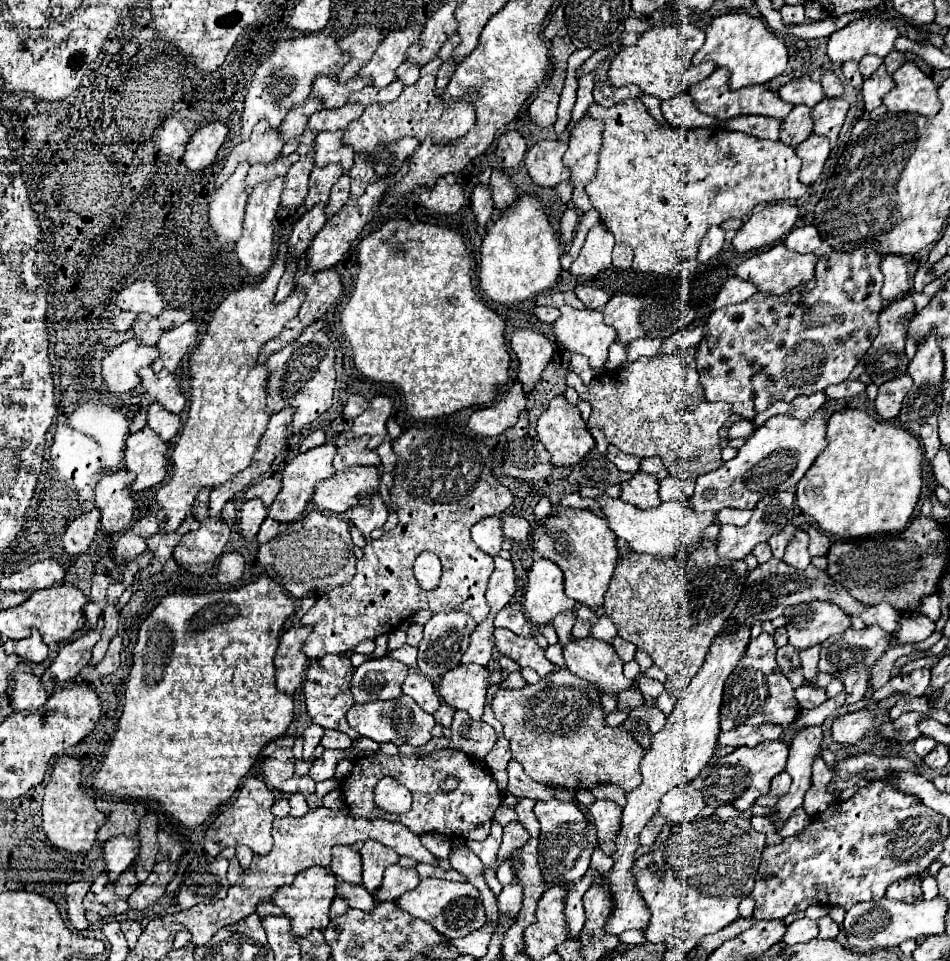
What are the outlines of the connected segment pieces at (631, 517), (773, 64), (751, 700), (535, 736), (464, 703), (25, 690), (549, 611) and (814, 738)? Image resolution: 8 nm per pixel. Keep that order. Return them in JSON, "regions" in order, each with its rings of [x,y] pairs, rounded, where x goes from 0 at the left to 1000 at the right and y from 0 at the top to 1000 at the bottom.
{"regions":[[[[629,516],[627,518],[636,539],[640,543],[640,549],[653,560],[657,562],[667,574],[674,576],[686,576],[686,579],[709,579],[716,570],[716,566],[724,566],[735,570],[737,568],[737,556],[739,552],[747,545],[754,543],[754,537],[739,537],[735,533],[724,533],[722,524],[716,522],[697,522],[691,529],[669,529],[667,524],[655,522],[653,518],[640,518],[640,516]]],[[[760,15],[754,17],[743,29],[743,44],[731,56],[728,67],[735,69],[743,62],[749,62],[754,69],[766,71],[771,75],[768,92],[777,94],[783,89],[806,87],[813,81],[821,79],[827,73],[829,52],[827,46],[800,19],[792,19],[789,15]]],[[[802,658],[798,664],[789,666],[787,678],[783,681],[783,687],[779,687],[775,699],[766,703],[766,712],[762,714],[762,730],[758,737],[758,758],[760,760],[773,760],[781,753],[821,753],[832,755],[840,743],[842,735],[836,726],[836,716],[825,706],[817,691],[817,670],[815,664],[806,658]]],[[[587,695],[564,712],[554,712],[545,718],[524,718],[518,726],[518,739],[531,755],[531,766],[537,770],[539,789],[552,797],[552,803],[575,818],[600,820],[602,824],[619,822],[629,816],[648,816],[659,826],[674,816],[674,789],[678,778],[657,760],[657,755],[640,755],[636,751],[638,741],[632,735],[632,720],[625,712],[602,703],[596,695]]],[[[484,691],[465,703],[461,722],[478,739],[488,739],[505,749],[514,718],[514,697],[503,691]]],[[[19,701],[15,706],[13,733],[17,735],[17,739],[38,741],[48,733],[51,724],[53,722],[46,718],[44,708],[40,703],[36,703],[36,701]]],[[[566,581],[562,583],[552,620],[552,637],[562,649],[579,649],[585,639],[594,635],[604,635],[606,626],[602,626],[594,618],[594,597],[587,587]]],[[[848,755],[844,758],[836,770],[834,770],[834,789],[829,789],[827,803],[834,807],[834,820],[827,828],[821,830],[821,835],[815,839],[817,847],[813,851],[813,857],[817,862],[823,860],[823,855],[844,839],[846,826],[853,820],[853,807],[855,807],[855,795],[861,787],[865,787],[865,755]]]]}

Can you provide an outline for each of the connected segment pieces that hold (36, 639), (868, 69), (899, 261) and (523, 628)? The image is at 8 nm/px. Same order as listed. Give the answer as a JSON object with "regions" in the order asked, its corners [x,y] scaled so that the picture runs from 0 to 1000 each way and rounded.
{"regions":[[[[34,658],[25,666],[6,666],[2,674],[6,681],[19,681],[29,689],[44,689],[51,683],[51,672],[44,668],[42,658]]],[[[909,58],[905,62],[905,75],[907,75],[907,79],[909,81],[916,81],[926,67],[928,67],[928,60],[926,58]]],[[[945,264],[933,266],[928,271],[928,283],[931,283],[931,298],[928,298],[928,310],[931,314],[939,314],[952,306],[960,306],[966,308],[960,300],[958,300],[958,291],[956,291],[956,279],[954,279],[954,271]]],[[[535,629],[535,631],[531,631],[531,633],[522,639],[520,651],[535,653],[535,656],[539,656],[541,660],[547,660],[547,662],[556,662],[556,660],[558,660],[558,653],[560,653],[560,649],[558,649],[556,643],[552,641],[547,629]]]]}

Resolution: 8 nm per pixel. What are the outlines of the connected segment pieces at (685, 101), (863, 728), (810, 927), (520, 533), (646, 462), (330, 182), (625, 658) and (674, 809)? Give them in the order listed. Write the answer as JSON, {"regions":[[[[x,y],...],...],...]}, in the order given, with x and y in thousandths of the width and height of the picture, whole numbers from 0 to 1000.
{"regions":[[[[718,96],[714,100],[699,104],[697,106],[697,121],[701,123],[701,127],[705,127],[714,133],[743,133],[743,131],[754,129],[754,125],[749,121],[733,114],[724,96]]],[[[914,739],[882,745],[876,751],[876,770],[884,774],[901,774],[918,758],[918,749],[920,743]]],[[[840,955],[827,966],[825,980],[827,982],[840,982],[840,980],[851,980],[861,974],[861,959],[853,955]]],[[[531,537],[528,539],[528,549],[531,549],[531,558],[537,560],[539,564],[543,564],[543,566],[556,566],[558,545],[552,539]]],[[[688,475],[688,477],[678,477],[676,483],[674,483],[674,489],[684,491],[684,493],[691,493],[693,499],[697,499],[697,497],[703,495],[703,489],[699,487],[699,483],[697,483],[697,479],[695,479],[693,475]]],[[[345,171],[341,175],[331,173],[328,181],[326,181],[326,196],[324,196],[324,204],[320,208],[322,219],[328,216],[335,210],[343,210],[347,204],[347,196],[356,189],[356,185],[362,181],[362,175],[358,171]]],[[[648,662],[644,666],[644,672],[646,672],[648,681],[655,685],[655,689],[663,689],[667,685],[667,681],[669,681],[669,672],[663,670],[663,668],[659,668],[659,666],[655,666],[653,662]]],[[[722,816],[716,820],[707,820],[705,824],[699,826],[695,845],[707,855],[724,855],[735,851],[741,839],[743,839],[741,828],[726,816]]]]}

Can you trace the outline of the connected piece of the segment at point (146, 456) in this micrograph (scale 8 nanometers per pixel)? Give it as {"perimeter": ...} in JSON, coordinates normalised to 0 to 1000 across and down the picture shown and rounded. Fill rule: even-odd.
{"perimeter":[[[156,443],[133,458],[133,489],[143,493],[139,512],[149,512],[168,504],[177,495],[177,466]]]}

